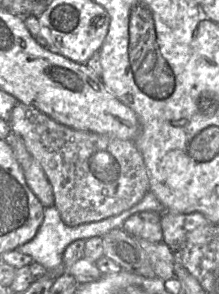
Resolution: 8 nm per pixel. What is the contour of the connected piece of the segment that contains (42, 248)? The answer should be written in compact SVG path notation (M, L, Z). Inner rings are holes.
M147 192L141 201L118 215L111 216L99 221L83 223L77 226L68 226L62 221L56 206L52 205L45 208L43 221L35 236L28 242L17 247L16 250L31 256L34 262L40 263L48 271L58 271L63 266L63 252L71 242L77 239L87 240L93 236L102 237L114 228L122 228L122 225L127 218L135 213L143 211L164 213L166 210L152 192Z

